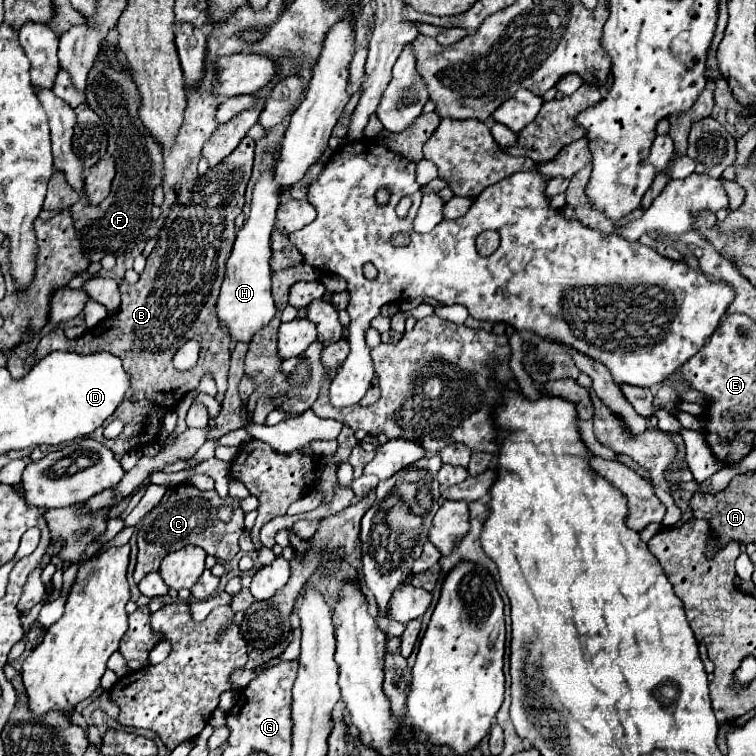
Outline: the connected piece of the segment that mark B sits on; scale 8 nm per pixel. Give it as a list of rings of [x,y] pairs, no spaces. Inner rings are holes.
[[[245,137],[241,143],[239,143],[239,147],[227,157],[227,159],[223,159],[223,163],[219,163],[219,167],[215,167],[215,169],[209,169],[205,175],[201,175],[197,181],[193,181],[193,183],[183,183],[181,185],[181,189],[179,189],[179,193],[177,193],[177,201],[175,201],[175,205],[171,207],[171,213],[165,217],[165,225],[163,225],[163,229],[161,229],[161,233],[159,233],[159,245],[153,249],[153,253],[147,257],[147,267],[145,267],[145,271],[139,275],[139,281],[135,283],[135,285],[127,285],[127,283],[121,283],[119,285],[119,291],[121,291],[121,305],[119,305],[119,311],[117,311],[117,315],[109,315],[107,319],[103,319],[103,323],[99,323],[99,327],[95,327],[95,329],[89,329],[83,337],[77,337],[77,339],[67,339],[65,337],[65,333],[63,333],[63,329],[53,329],[49,335],[45,335],[45,337],[41,337],[41,341],[39,341],[39,345],[37,345],[37,349],[35,349],[35,353],[37,353],[37,361],[39,359],[43,359],[47,353],[53,353],[53,351],[75,351],[75,353],[97,353],[97,351],[109,351],[109,353],[113,353],[113,355],[117,355],[119,359],[123,359],[123,367],[127,367],[127,373],[131,375],[131,391],[127,393],[127,395],[131,395],[133,391],[145,391],[147,393],[147,397],[145,397],[145,405],[147,405],[147,411],[153,415],[155,413],[155,409],[161,405],[161,407],[165,407],[165,409],[171,409],[171,407],[175,407],[175,403],[179,403],[191,389],[195,389],[197,385],[199,385],[199,381],[205,377],[205,375],[211,375],[213,379],[215,379],[215,383],[217,383],[217,389],[221,391],[221,393],[225,393],[227,391],[227,371],[229,371],[229,357],[231,357],[231,351],[229,351],[229,335],[219,327],[219,323],[217,323],[217,319],[215,319],[215,299],[217,299],[217,295],[219,295],[219,287],[221,287],[221,281],[223,281],[223,275],[225,275],[225,261],[229,259],[229,255],[231,255],[231,249],[233,249],[233,243],[235,243],[235,235],[237,235],[237,231],[235,231],[235,225],[233,225],[233,221],[235,221],[235,217],[241,213],[241,209],[243,209],[243,203],[245,203],[245,187],[247,187],[247,183],[249,183],[249,179],[251,179],[251,169],[253,169],[253,155],[255,155],[255,139],[251,139],[251,137]],[[189,339],[197,339],[199,343],[201,343],[201,355],[199,355],[199,361],[197,361],[197,365],[193,367],[193,369],[189,369],[189,371],[177,371],[177,369],[173,369],[173,365],[171,365],[171,357],[173,357],[173,353],[175,353],[175,349],[177,347],[181,347],[185,341],[189,341]]]

